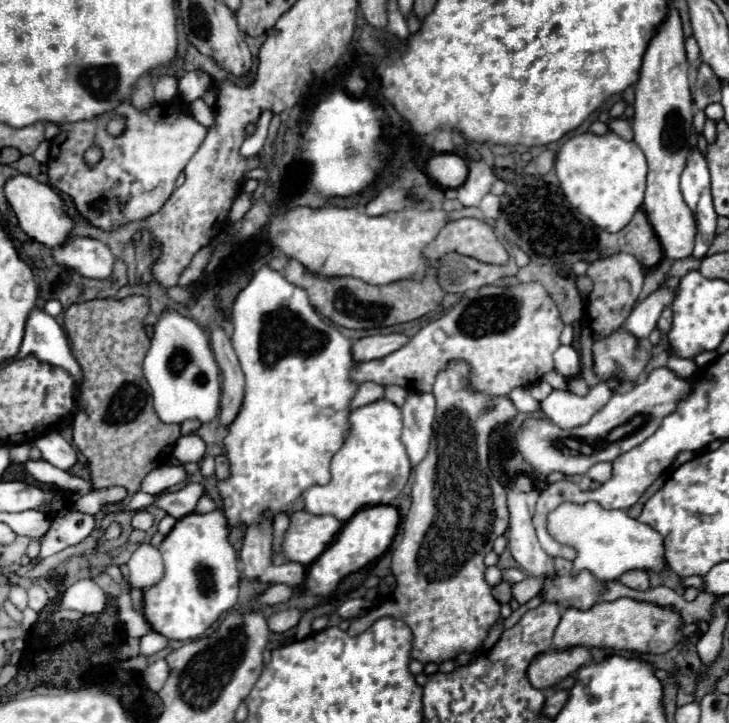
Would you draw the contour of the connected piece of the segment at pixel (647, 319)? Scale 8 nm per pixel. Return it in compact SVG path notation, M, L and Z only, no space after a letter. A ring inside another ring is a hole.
M665 288L655 290L653 294L649 294L645 300L641 300L633 312L629 314L625 328L629 328L629 332L633 332L637 338L647 338L651 334L653 328L657 328L657 320L661 316L661 310L665 308L665 304L673 302L675 292L669 292Z

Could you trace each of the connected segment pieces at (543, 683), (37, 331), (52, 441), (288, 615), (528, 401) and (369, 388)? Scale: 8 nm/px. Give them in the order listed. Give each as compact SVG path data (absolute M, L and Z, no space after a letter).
M583 646L541 652L529 664L527 678L535 688L545 690L545 688L555 686L559 680L567 678L575 670L579 670L587 660L591 660L591 654Z
M37 308L31 312L31 316L27 320L25 338L23 338L21 350L17 352L15 358L19 360L29 354L37 356L39 360L43 360L47 364L65 368L75 378L75 382L81 380L81 368L71 356L71 348L69 348L63 328L55 322L53 316L45 314L43 310L37 310Z
M47 432L39 436L33 442L41 450L41 458L61 470L69 470L77 462L77 452L73 446L59 434L59 432Z
M289 608L289 610L283 610L283 612L273 614L273 616L267 620L267 624L269 624L269 630L271 630L271 632L283 634L283 632L295 628L297 622L299 622L299 618L301 618L301 610Z
M527 386L513 388L507 396L509 396L509 400L515 404L515 408L517 408L519 412L537 412L539 402L529 396L529 388L527 388Z
M373 382L359 384L355 396L353 396L351 402L349 402L349 408L355 410L355 408L361 408L361 406L365 406L365 404L371 404L371 402L383 398L383 390L385 390L385 388L383 388L381 384L373 384Z

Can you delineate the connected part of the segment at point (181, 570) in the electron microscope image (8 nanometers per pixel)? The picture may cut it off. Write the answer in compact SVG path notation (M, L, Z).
M221 508L207 514L187 514L177 520L173 530L165 536L161 544L161 554L165 562L165 576L159 584L145 590L145 618L151 628L169 640L195 640L199 638L217 618L235 606L239 596L239 572L237 572L237 552L229 542L229 522Z

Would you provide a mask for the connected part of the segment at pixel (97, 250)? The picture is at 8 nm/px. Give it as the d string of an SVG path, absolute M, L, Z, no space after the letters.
M71 238L65 246L53 250L53 258L87 278L107 278L115 262L111 250L95 238Z

